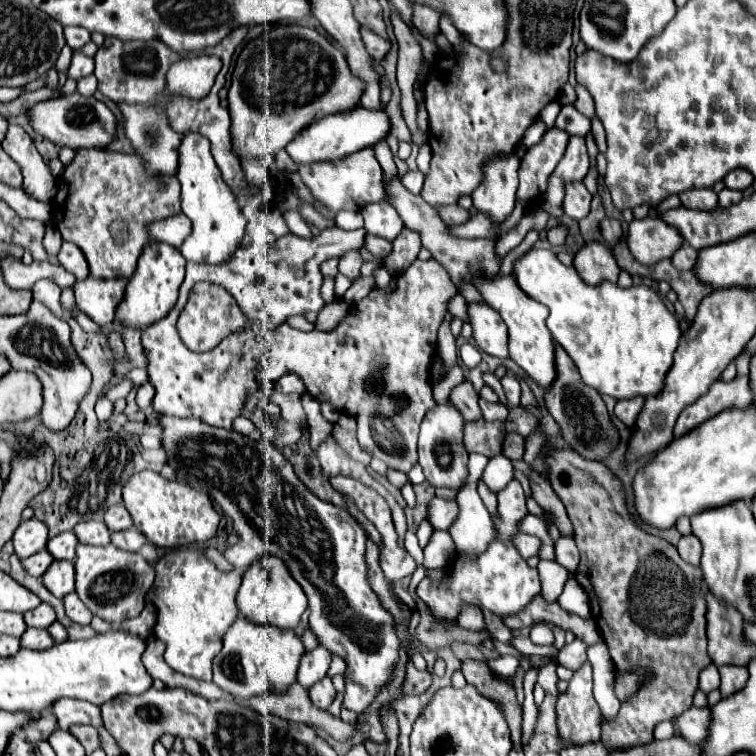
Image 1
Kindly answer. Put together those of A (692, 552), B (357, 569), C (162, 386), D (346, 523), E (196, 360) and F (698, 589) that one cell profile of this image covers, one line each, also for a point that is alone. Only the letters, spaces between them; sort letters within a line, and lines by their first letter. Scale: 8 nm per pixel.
A
B D
C E
F

